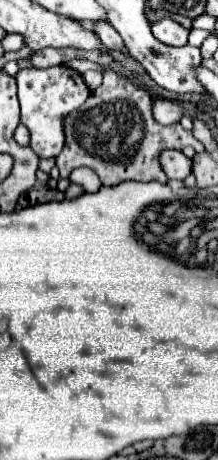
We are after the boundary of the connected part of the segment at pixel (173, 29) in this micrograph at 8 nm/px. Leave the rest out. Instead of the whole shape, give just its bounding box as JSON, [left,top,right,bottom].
[152,18,188,46]

